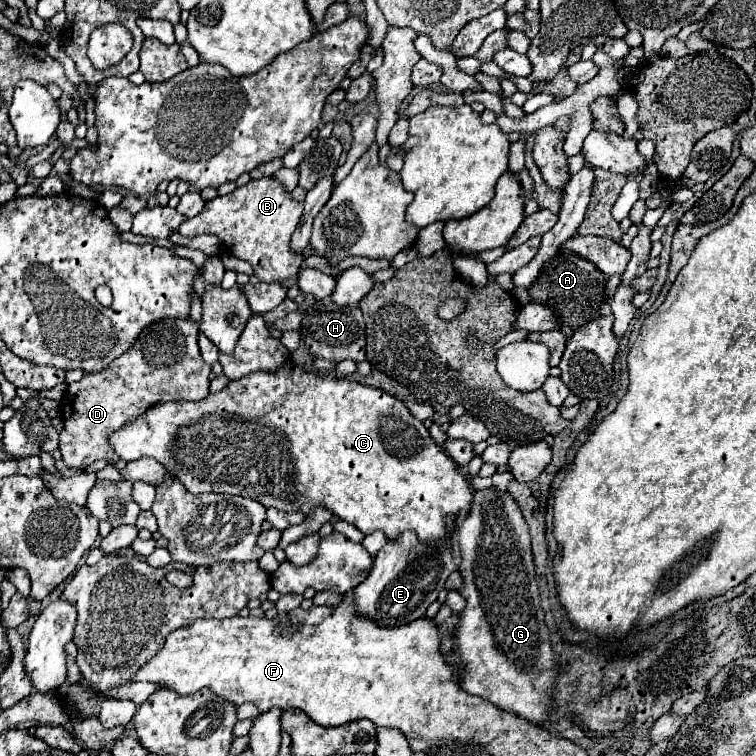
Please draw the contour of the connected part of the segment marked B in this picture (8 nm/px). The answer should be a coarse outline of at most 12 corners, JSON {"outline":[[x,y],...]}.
{"outline":[[274,177],[206,201],[178,233],[220,237],[260,281],[296,275],[304,205]]}

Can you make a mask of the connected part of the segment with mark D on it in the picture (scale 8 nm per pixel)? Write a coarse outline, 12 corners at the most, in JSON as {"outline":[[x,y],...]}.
{"outline":[[190,319],[150,325],[62,397],[62,461],[118,461],[108,435],[208,395]]}

